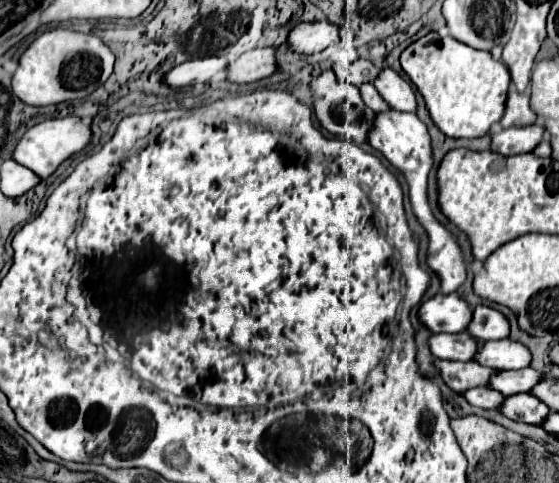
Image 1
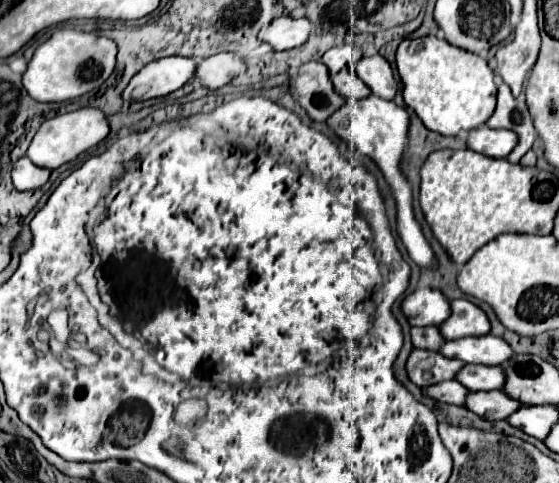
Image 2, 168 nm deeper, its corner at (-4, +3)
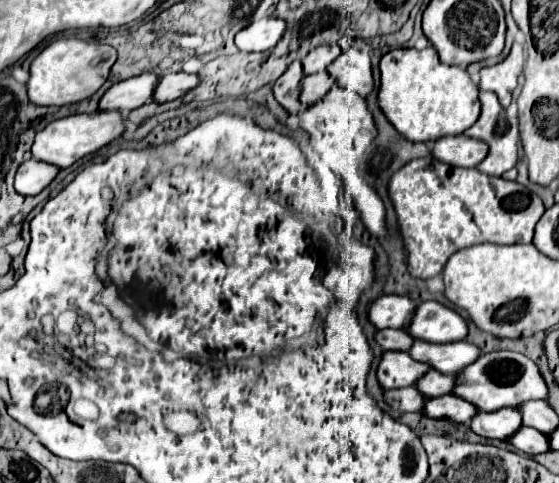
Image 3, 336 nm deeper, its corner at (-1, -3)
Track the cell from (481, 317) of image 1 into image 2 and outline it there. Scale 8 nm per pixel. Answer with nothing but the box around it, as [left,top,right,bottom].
[439,300,489,340]

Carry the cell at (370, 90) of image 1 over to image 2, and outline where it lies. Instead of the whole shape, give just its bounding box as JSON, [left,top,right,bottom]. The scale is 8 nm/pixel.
[331,66,369,98]

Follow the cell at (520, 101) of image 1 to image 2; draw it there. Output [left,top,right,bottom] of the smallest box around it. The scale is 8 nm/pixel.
[485,80,537,164]

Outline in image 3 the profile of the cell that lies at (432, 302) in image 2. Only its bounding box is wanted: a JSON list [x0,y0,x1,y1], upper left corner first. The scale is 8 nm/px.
[368,296,418,328]

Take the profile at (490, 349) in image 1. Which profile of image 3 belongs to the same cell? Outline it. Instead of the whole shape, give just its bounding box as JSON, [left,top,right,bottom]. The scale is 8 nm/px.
[410,340,482,374]

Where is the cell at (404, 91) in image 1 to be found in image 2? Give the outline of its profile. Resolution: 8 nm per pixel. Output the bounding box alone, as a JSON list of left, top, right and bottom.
[351,54,397,100]

